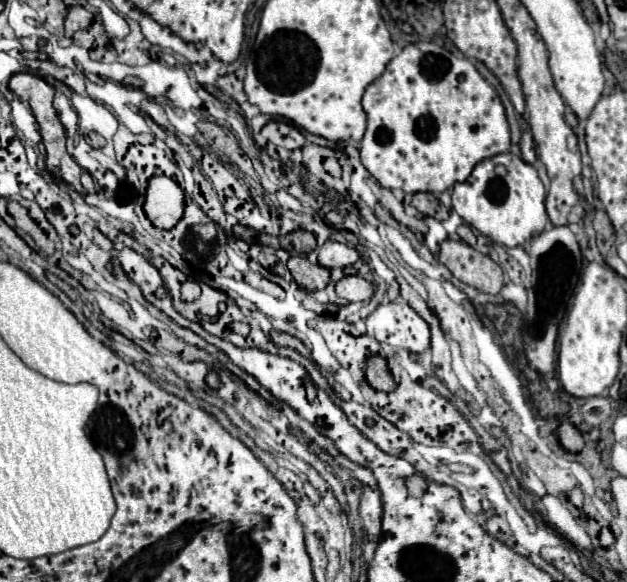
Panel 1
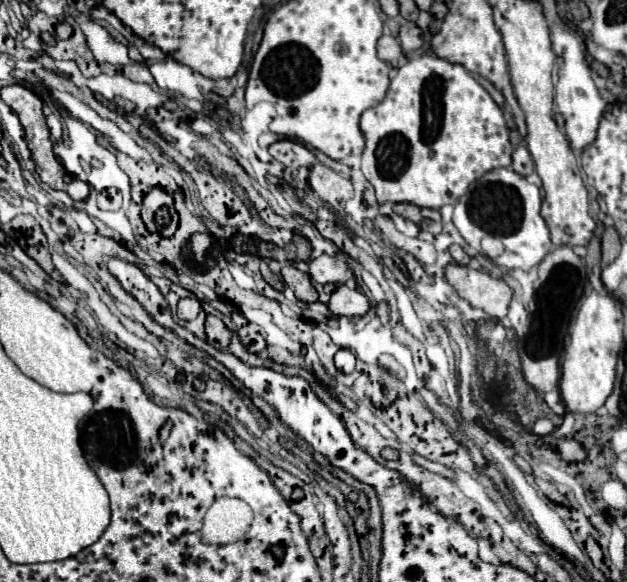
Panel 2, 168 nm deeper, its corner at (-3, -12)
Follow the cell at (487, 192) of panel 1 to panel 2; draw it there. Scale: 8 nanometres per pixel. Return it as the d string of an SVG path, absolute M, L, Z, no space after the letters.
M495 168L475 180L469 190L459 198L453 212L453 224L465 242L475 248L479 254L483 236L491 234L503 242L503 254L493 258L493 264L507 270L531 270L537 266L545 254L551 250L549 228L539 214L541 192L537 186L529 184L523 176L519 176L513 168Z

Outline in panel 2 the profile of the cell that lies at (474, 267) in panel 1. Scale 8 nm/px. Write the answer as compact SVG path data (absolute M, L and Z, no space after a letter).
M449 264L445 268L445 276L463 300L473 308L483 310L491 320L503 320L507 316L513 294L501 278L493 278L491 274L459 264Z

